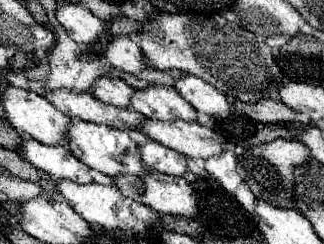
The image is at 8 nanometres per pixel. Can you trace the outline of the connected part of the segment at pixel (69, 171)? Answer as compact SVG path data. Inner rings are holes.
M24 136L22 146L20 146L20 154L36 168L50 174L54 180L66 178L66 180L72 180L78 184L92 184L94 182L94 178L90 176L90 168L84 166L72 154L72 150L68 150L66 146L46 146L46 144L36 142L34 138Z

